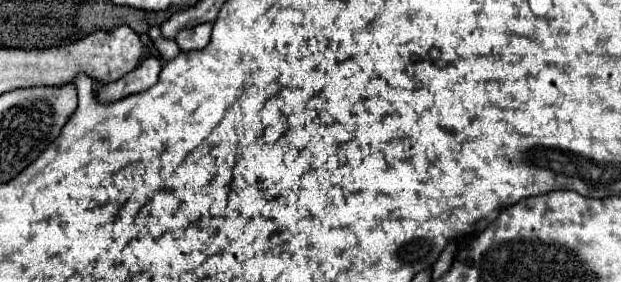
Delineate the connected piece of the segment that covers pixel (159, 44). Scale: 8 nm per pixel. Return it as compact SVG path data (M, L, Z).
M152 26L147 34L151 40L153 38L153 43L159 50L162 58L166 61L175 58L175 56L181 53L181 50L174 40L165 39L159 32L161 32L159 27Z

